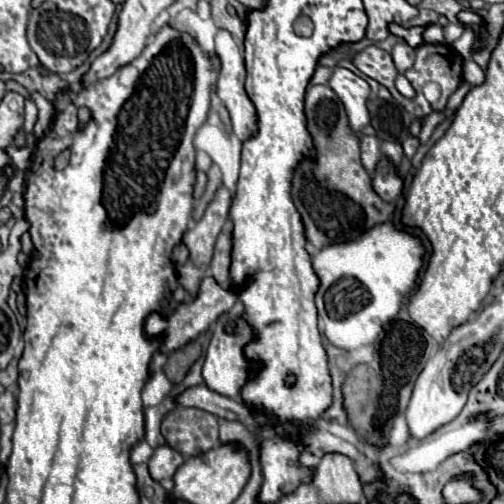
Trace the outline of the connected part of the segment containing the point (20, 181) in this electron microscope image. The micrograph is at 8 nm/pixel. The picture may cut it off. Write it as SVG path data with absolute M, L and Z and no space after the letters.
M14 171L14 175L9 181L9 189L13 193L23 193L26 187L26 175L23 171Z

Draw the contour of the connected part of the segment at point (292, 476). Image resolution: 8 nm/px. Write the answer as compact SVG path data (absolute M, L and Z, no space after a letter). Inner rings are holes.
M277 435L273 439L261 439L261 503L279 501L285 493L291 493L301 483L311 481L311 469L303 469L297 463L299 453L301 445L297 441L287 441ZM289 461L295 461L295 465L289 465Z

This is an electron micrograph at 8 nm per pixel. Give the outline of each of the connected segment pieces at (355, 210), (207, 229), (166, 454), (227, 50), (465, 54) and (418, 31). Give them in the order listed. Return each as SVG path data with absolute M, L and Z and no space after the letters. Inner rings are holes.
M311 85L307 89L305 119L315 155L297 163L291 177L291 199L305 225L307 241L315 247L349 241L375 223L393 219L395 205L385 203L371 189L369 173L359 159L359 137L351 131L345 107L329 85Z
M221 187L207 207L203 219L185 233L183 243L189 247L189 259L185 265L177 269L179 285L189 293L189 297L195 297L199 291L199 283L207 273L207 267L213 259L213 247L215 239L221 233L231 207L231 193Z
M161 445L155 449L155 453L149 459L149 473L155 481L171 479L181 465L183 465L183 455L173 447Z
M219 31L215 43L215 53L221 57L217 95L229 111L235 135L241 141L247 141L255 135L255 107L251 107L251 99L247 99L247 91L243 91L243 53L227 31Z
M465 27L465 33L451 43L451 47L463 57L463 59L469 59L471 57L471 43L473 43L473 31L469 27Z
M397 23L391 25L391 33L397 35L397 37L401 37L401 39L405 39L411 47L419 47L423 43L423 31L425 29L427 27L409 27L409 29L405 29L405 27L397 25Z

